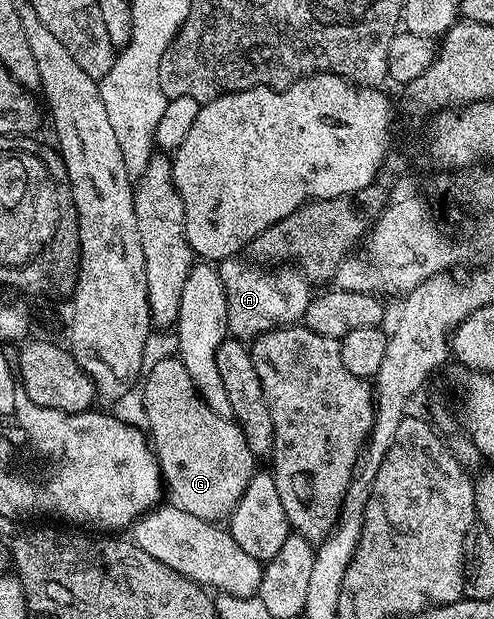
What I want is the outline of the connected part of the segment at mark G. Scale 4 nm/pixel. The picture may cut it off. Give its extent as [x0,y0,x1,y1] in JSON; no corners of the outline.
[143,355,255,523]

